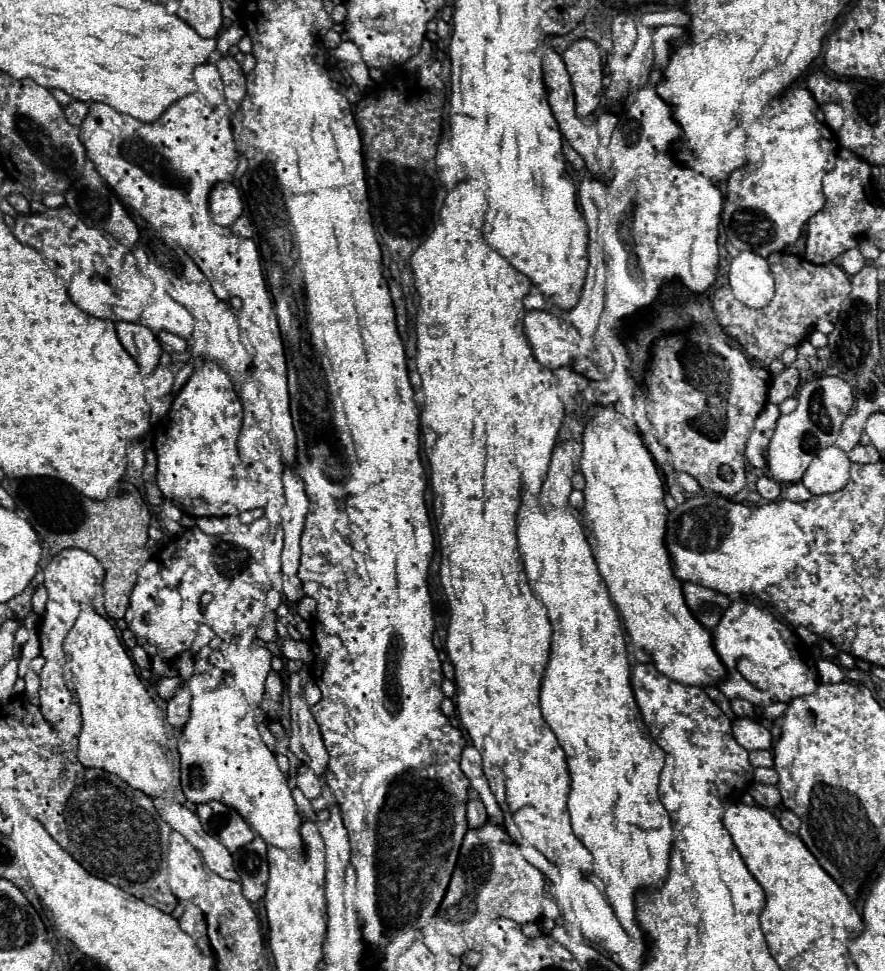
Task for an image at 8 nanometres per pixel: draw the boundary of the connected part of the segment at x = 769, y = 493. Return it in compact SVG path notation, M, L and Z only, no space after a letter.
M760 476L760 478L756 480L756 488L758 488L758 492L760 492L766 500L776 500L776 498L782 494L782 486L780 486L776 480L766 478L766 476Z

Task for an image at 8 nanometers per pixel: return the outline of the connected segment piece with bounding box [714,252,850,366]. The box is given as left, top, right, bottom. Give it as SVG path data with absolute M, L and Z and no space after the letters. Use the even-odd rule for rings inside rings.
M772 252L768 256L770 272L776 280L776 294L764 308L748 308L734 298L730 286L722 286L714 292L714 312L720 324L736 336L748 354L768 366L778 358L788 344L796 344L804 330L818 318L836 322L840 304L850 294L848 274L836 264L812 264L806 258L798 258L784 252Z

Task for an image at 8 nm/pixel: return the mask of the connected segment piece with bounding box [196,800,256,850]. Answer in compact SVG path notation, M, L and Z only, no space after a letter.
M218 800L202 802L202 804L198 804L196 814L198 814L204 830L208 834L216 836L228 850L248 844L256 836L256 832L248 824L248 820L244 820L244 816L240 816L238 810L234 810L232 806L228 806L224 802L218 802Z

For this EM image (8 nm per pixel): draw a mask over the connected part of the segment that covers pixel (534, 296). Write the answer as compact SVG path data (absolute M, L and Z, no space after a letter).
M532 288L532 292L526 298L526 310L548 310L552 304L544 298L544 294L540 292L540 288Z

